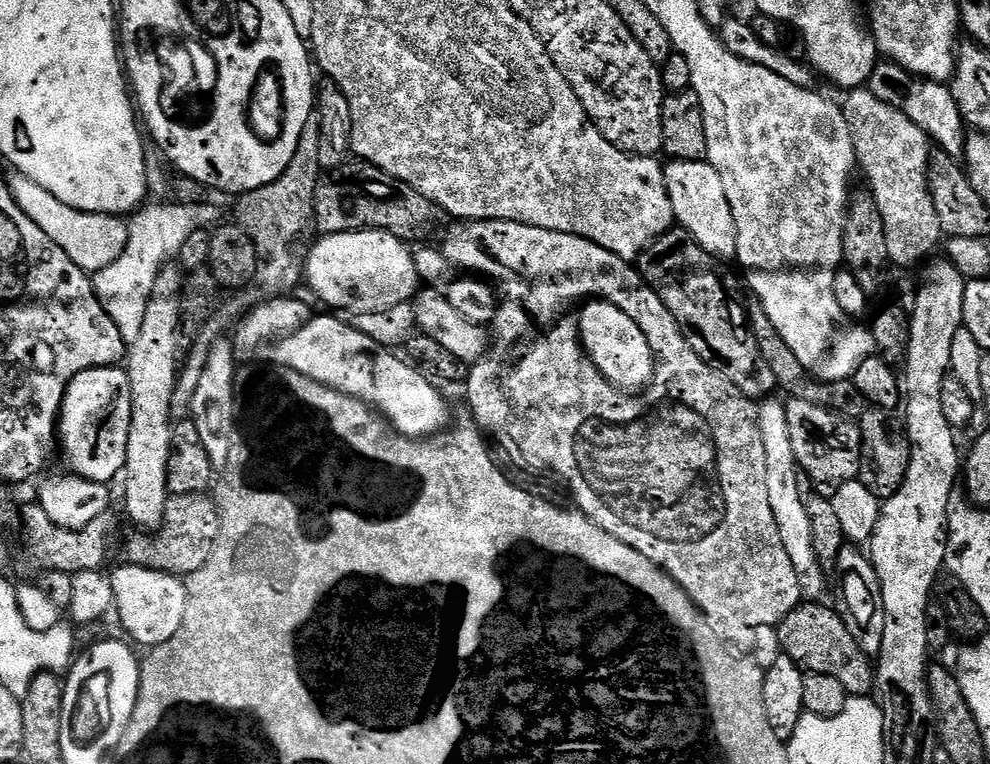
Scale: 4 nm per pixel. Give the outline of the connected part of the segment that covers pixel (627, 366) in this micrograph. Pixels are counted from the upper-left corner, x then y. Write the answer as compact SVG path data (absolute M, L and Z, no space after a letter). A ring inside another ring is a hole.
M593 298L579 309L578 323L580 342L584 345L584 351L612 385L632 394L651 384L654 361L650 342L646 342L646 334L642 334L638 322L634 322L630 314L618 310L618 306L614 306L608 300Z

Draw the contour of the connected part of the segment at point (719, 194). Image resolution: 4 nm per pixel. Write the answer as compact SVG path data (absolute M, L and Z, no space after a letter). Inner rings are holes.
M672 160L664 164L664 181L674 206L675 221L711 256L731 261L737 250L737 227L718 170L704 160Z

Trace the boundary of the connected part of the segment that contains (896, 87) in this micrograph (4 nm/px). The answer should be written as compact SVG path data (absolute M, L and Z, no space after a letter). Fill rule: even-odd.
M880 62L870 74L866 86L872 91L874 98L886 102L886 106L894 106L896 110L902 110L906 118L910 118L910 122L914 122L928 135L929 141L939 151L957 158L963 157L966 125L958 110L958 102L954 102L954 94L947 83L938 80L921 80L902 66L891 62Z

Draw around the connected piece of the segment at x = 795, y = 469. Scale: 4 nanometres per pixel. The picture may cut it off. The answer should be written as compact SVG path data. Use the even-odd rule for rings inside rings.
M768 398L759 405L762 443L766 445L766 486L770 493L770 510L774 510L774 522L778 522L778 534L782 534L782 546L794 562L794 574L798 574L801 597L808 602L820 602L824 596L826 570L818 562L812 545L810 514L802 506L802 494L798 494L798 478L802 475L796 459L794 446L790 446L790 426L786 426L785 401Z

